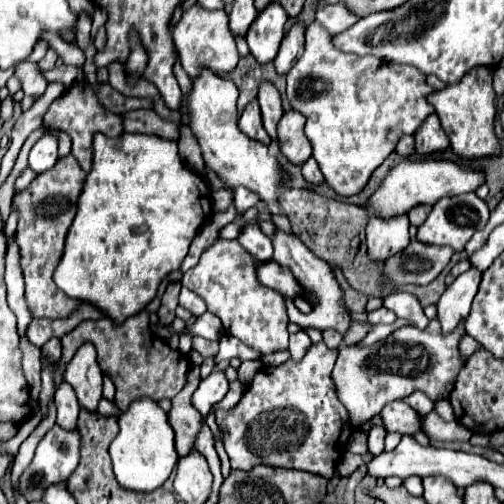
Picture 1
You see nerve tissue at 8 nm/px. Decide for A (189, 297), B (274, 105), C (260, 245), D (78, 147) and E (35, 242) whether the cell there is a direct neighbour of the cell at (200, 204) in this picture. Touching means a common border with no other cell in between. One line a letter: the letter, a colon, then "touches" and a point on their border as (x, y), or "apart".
A: apart
B: apart
C: apart
D: touches (92, 145)
E: touches (63, 248)

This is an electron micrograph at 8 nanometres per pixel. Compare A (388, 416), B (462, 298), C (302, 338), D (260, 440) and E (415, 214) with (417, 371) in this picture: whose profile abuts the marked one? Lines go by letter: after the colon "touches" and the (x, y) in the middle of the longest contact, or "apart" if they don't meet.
A: touches (390, 403)
B: touches (447, 334)
C: apart
D: touches (337, 394)
E: apart

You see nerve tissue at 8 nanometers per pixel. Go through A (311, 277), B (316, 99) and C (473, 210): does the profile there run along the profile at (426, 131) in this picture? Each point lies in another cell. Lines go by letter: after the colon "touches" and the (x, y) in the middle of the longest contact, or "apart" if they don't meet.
A: apart
B: touches (423, 123)
C: apart

